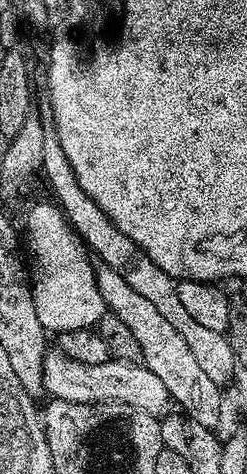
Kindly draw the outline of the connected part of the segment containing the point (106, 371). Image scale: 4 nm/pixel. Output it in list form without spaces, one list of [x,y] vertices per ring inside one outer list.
[[[52,348],[44,356],[44,389],[52,398],[71,402],[121,402],[147,414],[163,415],[169,409],[170,399],[166,384],[154,376],[147,366],[109,360],[102,364],[78,364],[59,349]]]

